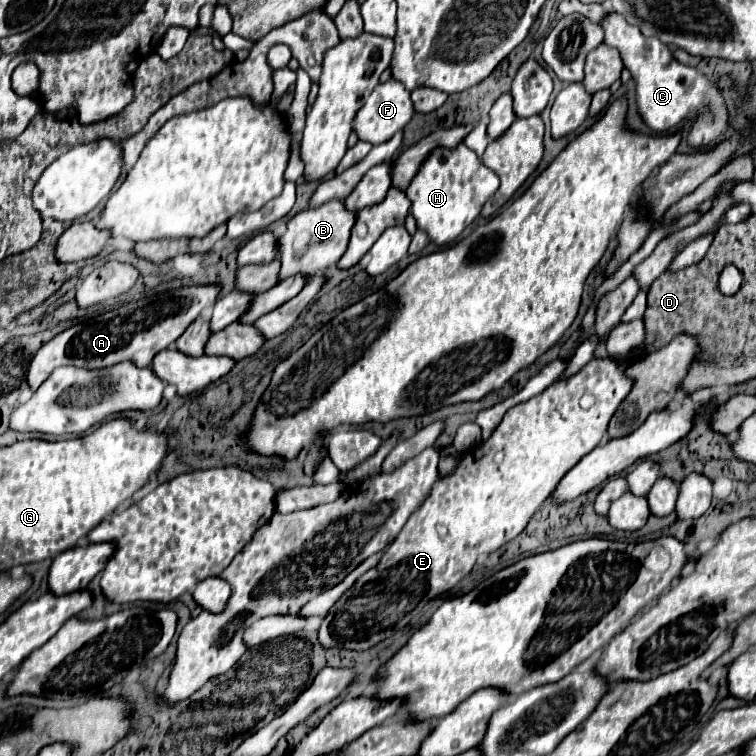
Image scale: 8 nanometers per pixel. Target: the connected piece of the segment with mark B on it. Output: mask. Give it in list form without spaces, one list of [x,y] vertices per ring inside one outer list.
[[[330,200],[318,208],[302,210],[296,216],[292,216],[286,224],[286,232],[278,238],[278,258],[280,258],[278,280],[286,280],[298,274],[312,278],[318,272],[326,270],[328,266],[336,264],[340,256],[346,252],[354,220],[356,214],[348,212],[342,200]]]

